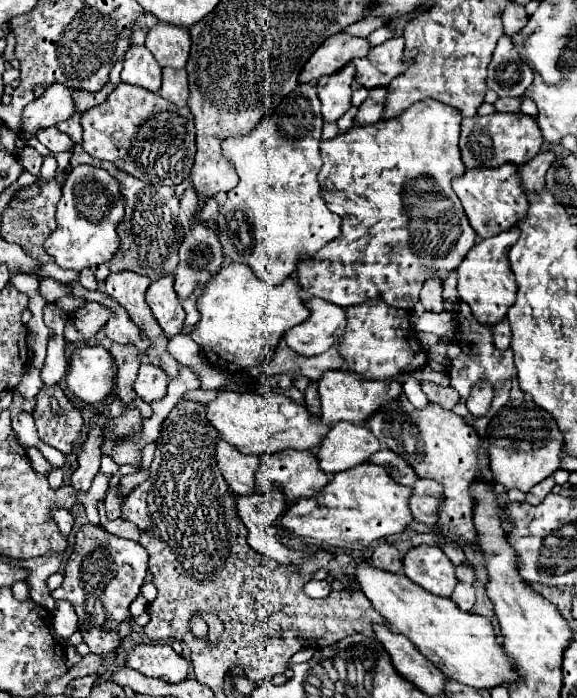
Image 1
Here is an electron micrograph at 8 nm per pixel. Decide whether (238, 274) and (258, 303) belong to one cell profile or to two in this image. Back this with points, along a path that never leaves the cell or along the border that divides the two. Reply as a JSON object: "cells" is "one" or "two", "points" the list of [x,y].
{"cells":"one","points":[[244,298]]}

